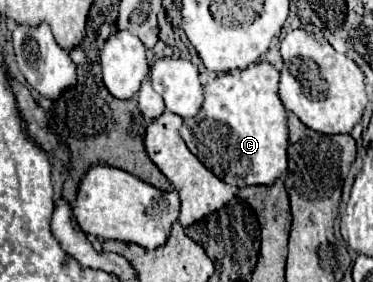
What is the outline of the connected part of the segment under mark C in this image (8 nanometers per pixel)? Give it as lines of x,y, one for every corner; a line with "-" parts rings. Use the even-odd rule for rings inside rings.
253,63
243,71
223,73
205,83
205,103
195,117
183,119
183,127
179,129
185,139
189,151
219,179
235,187
247,185
273,185
287,171
287,111
277,93
279,71
267,63

